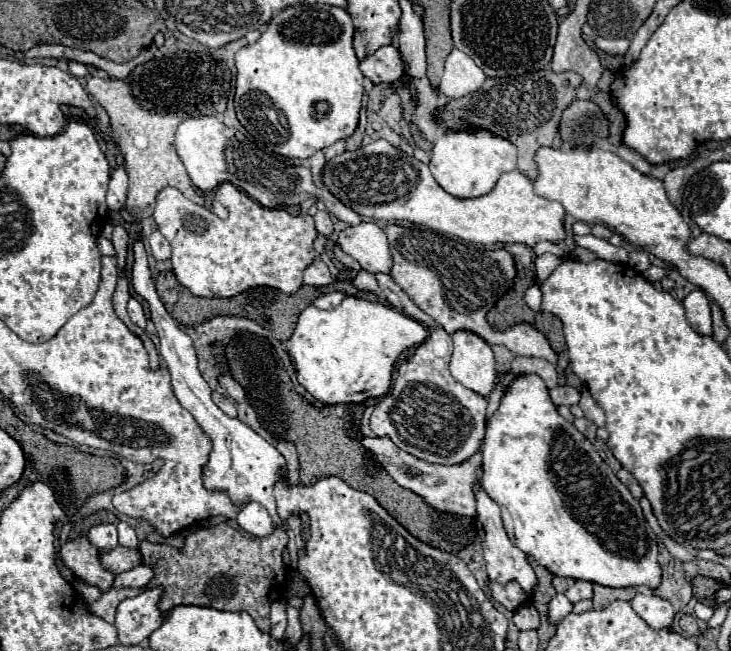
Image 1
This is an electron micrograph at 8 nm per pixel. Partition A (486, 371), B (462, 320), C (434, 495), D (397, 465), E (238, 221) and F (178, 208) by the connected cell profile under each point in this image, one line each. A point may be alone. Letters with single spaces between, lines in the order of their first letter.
A
B
C D
E F

